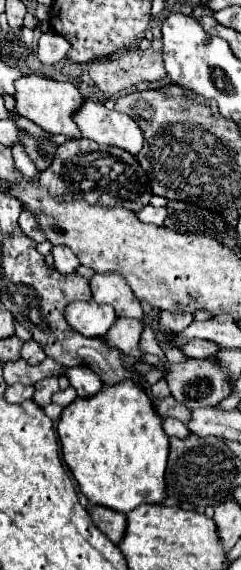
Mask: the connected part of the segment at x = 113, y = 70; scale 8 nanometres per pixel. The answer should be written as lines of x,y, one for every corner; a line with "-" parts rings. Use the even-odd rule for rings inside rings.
152,26
152,46
148,50
140,50
140,48
132,48
120,56
112,56
112,58
104,58
98,62
90,64
90,76
96,82
96,86
106,94
106,96
116,96
118,92
136,86
140,82
154,82
154,80
162,80
166,76
164,70
164,62
162,62
162,36
160,36
160,26

